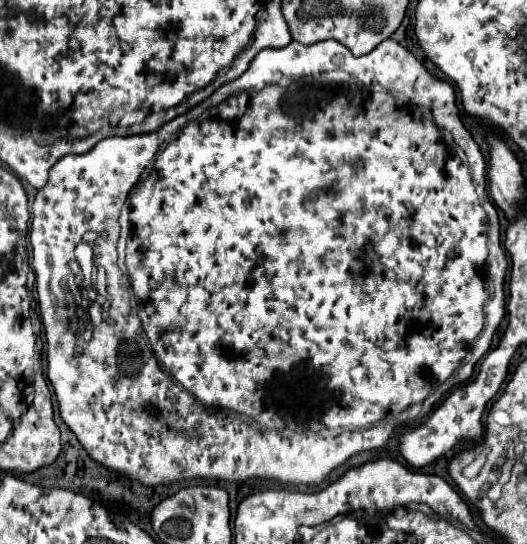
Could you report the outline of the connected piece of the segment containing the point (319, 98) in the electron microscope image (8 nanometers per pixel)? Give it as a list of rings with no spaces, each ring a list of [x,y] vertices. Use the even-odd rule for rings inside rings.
[[[389,38],[389,40],[383,40],[383,42],[381,42],[381,44],[379,44],[379,46],[377,46],[377,48],[375,48],[375,50],[371,50],[371,52],[369,52],[369,54],[365,54],[365,56],[359,56],[359,58],[357,58],[357,56],[353,56],[353,54],[351,54],[351,52],[349,52],[349,50],[347,50],[347,48],[345,48],[345,46],[343,46],[343,44],[341,44],[341,42],[337,42],[337,40],[325,40],[325,42],[315,42],[315,44],[311,44],[311,46],[305,46],[305,44],[301,44],[301,42],[291,42],[291,44],[289,44],[289,46],[285,46],[285,48],[277,48],[277,50],[261,50],[261,52],[259,52],[259,54],[257,54],[257,56],[255,56],[255,58],[253,58],[253,64],[249,64],[249,70],[247,70],[247,72],[245,72],[245,76],[241,76],[241,80],[233,80],[233,84],[225,84],[225,88],[219,88],[219,90],[217,90],[217,92],[215,92],[215,94],[213,94],[213,96],[211,96],[211,98],[207,98],[207,100],[205,100],[205,102],[201,102],[201,104],[199,104],[199,106],[195,106],[195,108],[193,108],[193,110],[189,110],[189,112],[187,112],[187,114],[183,114],[183,116],[177,116],[177,118],[175,118],[175,120],[171,120],[171,122],[167,122],[167,124],[163,124],[163,126],[161,126],[161,128],[159,128],[159,130],[155,130],[155,132],[147,132],[147,134],[135,134],[135,136],[125,136],[125,138],[109,138],[109,140],[101,140],[101,142],[97,142],[97,144],[95,144],[95,146],[93,146],[93,150],[89,150],[89,152],[87,152],[87,154],[85,154],[85,156],[65,156],[65,158],[61,158],[61,160],[59,160],[59,162],[57,162],[57,164],[55,164],[55,166],[53,166],[53,168],[51,168],[51,172],[49,172],[49,182],[47,182],[47,186],[45,186],[45,188],[41,188],[41,190],[39,190],[39,192],[37,192],[37,196],[35,196],[35,202],[33,202],[33,210],[31,210],[31,214],[33,214],[33,218],[31,218],[31,229],[30,229],[30,231],[29,231],[29,240],[31,240],[31,246],[33,246],[33,270],[35,270],[35,278],[37,278],[37,298],[39,298],[39,310],[41,310],[41,318],[43,318],[43,326],[45,326],[45,338],[47,338],[47,374],[49,374],[49,380],[51,380],[51,384],[53,384],[53,390],[55,390],[55,394],[57,394],[57,402],[59,402],[59,410],[61,410],[61,418],[63,418],[63,422],[65,422],[65,424],[67,424],[67,426],[69,426],[69,428],[71,428],[71,430],[73,430],[73,432],[75,432],[75,436],[77,436],[77,438],[79,438],[79,442],[81,442],[81,444],[83,444],[83,446],[85,446],[85,450],[87,450],[87,452],[89,452],[89,456],[91,456],[91,458],[93,458],[93,460],[97,460],[97,462],[99,462],[99,464],[103,464],[103,466],[107,466],[107,468],[111,468],[111,470],[115,470],[115,472],[121,472],[121,474],[125,474],[125,476],[131,476],[131,478],[137,478],[137,480],[139,480],[139,482],[143,482],[143,484],[147,484],[147,486],[157,486],[157,484],[165,484],[165,482],[173,482],[173,480],[181,480],[181,478],[215,478],[215,480],[237,480],[237,482],[245,482],[245,480],[249,480],[249,478],[261,478],[261,476],[263,476],[263,478],[275,478],[275,480],[281,480],[281,482],[293,482],[293,484],[319,484],[319,482],[321,482],[321,480],[323,480],[323,478],[325,478],[325,476],[327,476],[327,474],[329,474],[329,472],[331,472],[331,470],[333,470],[333,468],[335,468],[335,466],[339,466],[339,464],[343,464],[343,462],[345,462],[345,460],[349,460],[349,458],[351,458],[351,456],[353,456],[353,454],[357,454],[357,452],[363,452],[363,450],[373,450],[373,448],[379,448],[379,446],[383,446],[383,444],[385,444],[385,442],[387,442],[387,440],[389,440],[389,436],[391,436],[391,432],[394,432],[394,430],[395,430],[395,429],[396,429],[396,428],[397,428],[397,427],[399,427],[399,426],[401,426],[401,427],[409,427],[409,426],[412,426],[412,425],[413,425],[413,424],[414,424],[414,423],[415,423],[415,422],[416,422],[416,421],[417,421],[417,423],[418,423],[418,422],[420,422],[420,420],[421,420],[421,416],[425,416],[425,414],[427,414],[427,412],[429,412],[429,410],[431,410],[431,406],[433,406],[433,404],[437,404],[437,402],[439,402],[439,400],[441,400],[441,396],[443,396],[443,394],[445,394],[445,392],[447,392],[447,390],[449,390],[449,388],[451,388],[451,386],[455,386],[455,384],[461,384],[461,382],[465,382],[465,380],[469,380],[469,376],[471,376],[471,374],[473,374],[473,368],[475,368],[475,364],[477,364],[477,360],[479,360],[479,358],[481,358],[481,356],[483,356],[483,354],[485,354],[485,352],[487,352],[487,350],[489,350],[489,346],[491,346],[491,336],[493,336],[493,332],[495,332],[495,330],[497,330],[497,326],[499,326],[499,322],[501,322],[501,320],[503,320],[503,314],[505,314],[505,292],[503,292],[503,282],[505,282],[505,274],[507,274],[507,258],[505,258],[505,250],[503,250],[503,246],[501,246],[501,238],[499,238],[499,220],[497,220],[497,208],[495,208],[495,206],[493,206],[493,204],[491,204],[491,200],[489,200],[489,196],[487,196],[487,180],[485,180],[485,158],[483,158],[483,154],[481,154],[481,150],[479,150],[479,146],[477,146],[477,144],[475,144],[475,140],[473,140],[473,138],[471,138],[471,134],[469,134],[469,132],[467,132],[467,128],[465,128],[465,126],[463,126],[463,122],[461,122],[461,116],[459,116],[459,108],[457,108],[457,104],[455,104],[455,90],[453,90],[453,86],[451,86],[451,84],[449,84],[449,82],[443,82],[443,80],[439,80],[439,78],[437,78],[437,76],[433,76],[433,74],[431,74],[431,72],[429,72],[429,70],[427,70],[427,68],[425,68],[425,66],[423,66],[423,64],[421,64],[421,62],[419,62],[419,60],[417,60],[417,58],[415,58],[415,56],[413,56],[413,54],[411,54],[411,52],[409,52],[409,50],[407,50],[407,48],[403,48],[403,46],[401,46],[401,44],[397,44],[397,42],[395,42],[395,40],[391,40],[391,38]],[[309,77],[310,77],[310,84],[305,84],[305,82],[301,82],[301,81],[302,81],[302,80],[304,80],[304,79],[307,79],[307,78],[309,78]],[[141,172],[143,172],[143,180],[141,180],[141,182],[139,182],[139,186],[137,186],[137,188],[135,188],[135,190],[133,190],[133,196],[131,196],[131,204],[129,204],[129,220],[131,220],[131,236],[129,236],[129,242],[127,242],[127,258],[125,258],[125,260],[127,260],[127,268],[129,268],[129,278],[131,278],[131,288],[133,288],[133,294],[135,294],[135,298],[137,298],[137,304],[139,304],[139,306],[137,306],[137,308],[139,308],[139,316],[141,316],[141,322],[143,322],[143,330],[145,330],[145,334],[147,334],[147,336],[149,336],[149,342],[151,342],[151,346],[153,346],[153,350],[151,350],[151,348],[149,348],[149,342],[147,342],[147,340],[145,340],[145,336],[143,336],[143,332],[141,332],[141,328],[139,328],[139,330],[137,330],[137,332],[129,332],[129,328],[127,328],[127,326],[129,326],[129,314],[131,314],[131,288],[129,288],[129,278],[127,278],[127,276],[125,276],[125,274],[123,274],[123,272],[121,272],[121,270],[115,270],[115,268],[117,268],[117,266],[115,266],[115,262],[109,262],[109,272],[107,272],[107,294],[109,294],[109,296],[107,296],[107,302],[105,302],[105,306],[103,306],[103,308],[101,308],[101,314],[103,314],[103,322],[101,322],[101,326],[103,326],[103,328],[93,328],[93,326],[91,326],[91,324],[87,324],[87,322],[79,322],[79,316],[77,316],[77,314],[79,314],[79,312],[77,312],[77,310],[73,310],[73,308],[77,308],[77,300],[73,300],[73,292],[71,292],[71,290],[73,290],[73,285],[76,285],[76,284],[75,284],[75,281],[74,281],[74,276],[73,276],[73,275],[72,275],[72,273],[71,273],[71,271],[70,271],[70,269],[69,269],[69,262],[71,262],[71,260],[73,260],[73,250],[75,250],[75,246],[77,246],[77,244],[79,244],[79,242],[81,242],[81,238],[83,238],[83,234],[85,234],[85,232],[87,232],[87,230],[95,230],[95,232],[97,232],[97,242],[95,242],[95,244],[97,244],[97,248],[99,248],[99,252],[101,252],[101,260],[117,260],[117,240],[119,240],[119,212],[121,212],[121,206],[123,206],[123,204],[125,204],[125,200],[127,200],[127,194],[129,194],[129,192],[131,192],[131,188],[133,188],[133,186],[135,186],[135,182],[137,182],[137,180],[139,180],[139,176],[141,176]],[[305,260],[309,260],[309,284],[307,284],[307,282],[305,282]],[[71,330],[73,330],[73,332],[75,332],[75,334],[77,334],[77,344],[79,344],[79,346],[81,346],[81,348],[83,348],[83,350],[75,350],[75,342],[71,342],[71,340],[75,340],[75,336],[73,336],[73,332],[71,332]],[[153,352],[155,352],[155,356],[157,356],[157,358],[159,358],[159,360],[161,360],[161,364],[163,364],[163,368],[165,368],[165,370],[167,370],[167,372],[169,372],[169,374],[171,374],[171,376],[173,376],[173,378],[175,378],[175,380],[177,380],[177,382],[179,382],[179,384],[177,384],[177,382],[175,382],[175,380],[173,380],[173,378],[171,378],[171,376],[169,376],[169,374],[167,374],[167,372],[163,372],[163,370],[161,370],[161,366],[159,366],[159,362],[157,362],[157,358],[155,358],[155,356],[153,356]],[[287,410],[297,410],[297,412],[299,412],[299,410],[315,410],[315,414],[313,414],[313,418],[317,418],[317,420],[319,420],[319,418],[321,418],[321,420],[325,420],[325,424],[327,424],[327,428],[329,428],[329,432],[327,432],[327,430],[321,430],[321,432],[313,432],[313,430],[309,430],[309,428],[305,428],[305,430],[299,430],[299,428],[297,428],[297,426],[291,426],[291,424],[287,424]],[[407,412],[411,412],[411,415],[410,415],[410,416],[411,416],[411,421],[410,421],[410,422],[408,422],[408,417],[407,417],[407,419],[404,419],[404,420],[403,420],[403,419],[399,419],[399,418],[403,418],[403,416],[405,416],[405,414],[407,414]]]

